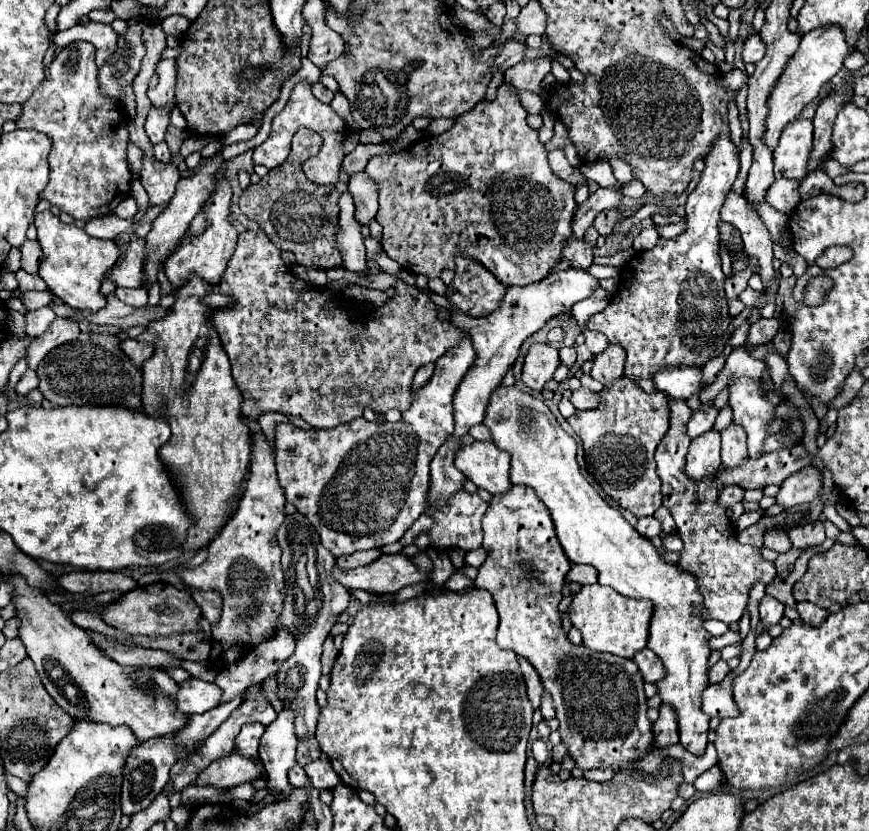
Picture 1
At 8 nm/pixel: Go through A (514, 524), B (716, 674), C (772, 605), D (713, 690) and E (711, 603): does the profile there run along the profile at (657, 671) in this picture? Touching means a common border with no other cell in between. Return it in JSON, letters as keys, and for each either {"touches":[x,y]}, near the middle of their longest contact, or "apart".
{"A":{"touches":[639,670]},"B":"apart","C":"apart","D":"apart","E":"apart"}

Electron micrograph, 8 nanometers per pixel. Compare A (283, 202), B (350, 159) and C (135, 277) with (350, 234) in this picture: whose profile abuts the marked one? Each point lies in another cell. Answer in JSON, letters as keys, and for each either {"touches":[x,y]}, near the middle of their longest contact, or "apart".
{"A":{"touches":[337,231]},"B":"apart","C":"apart"}

